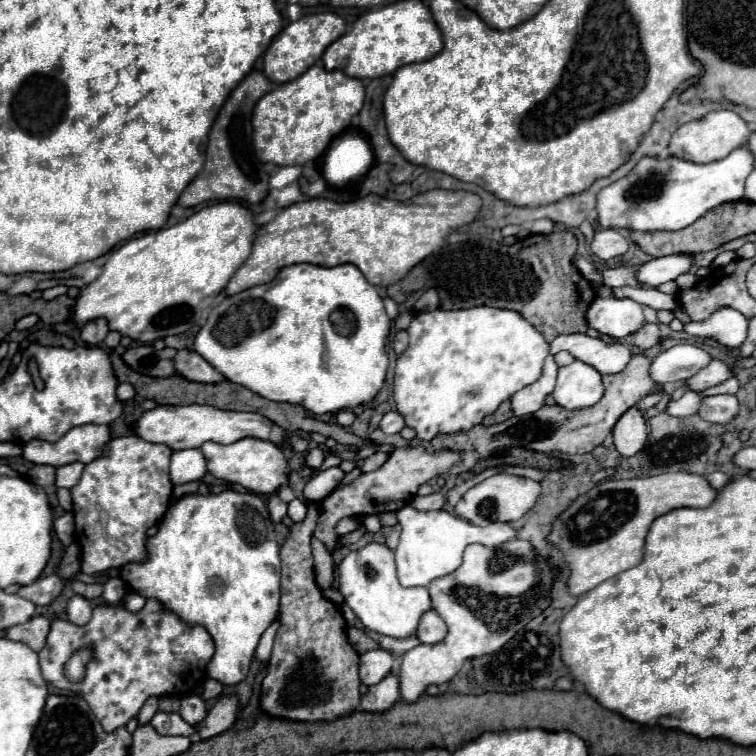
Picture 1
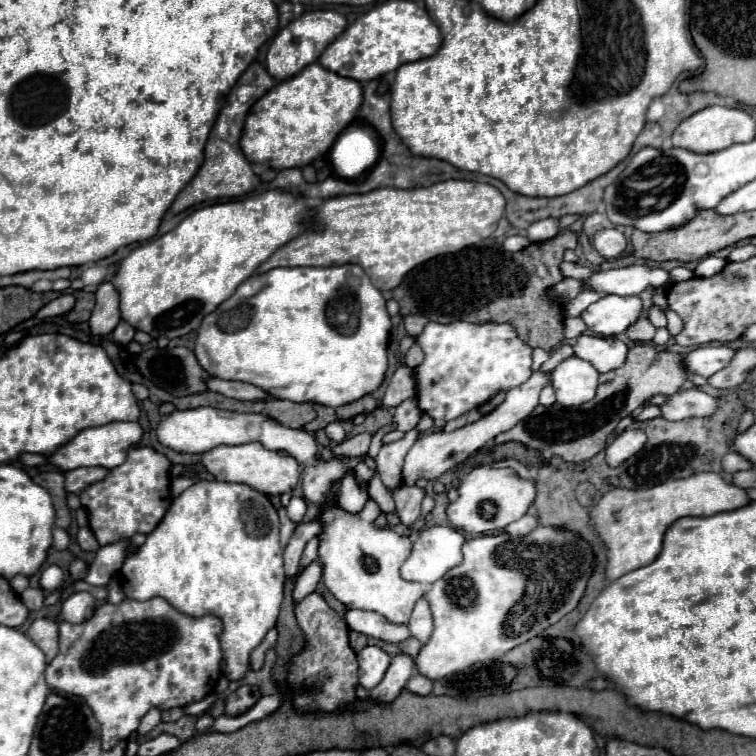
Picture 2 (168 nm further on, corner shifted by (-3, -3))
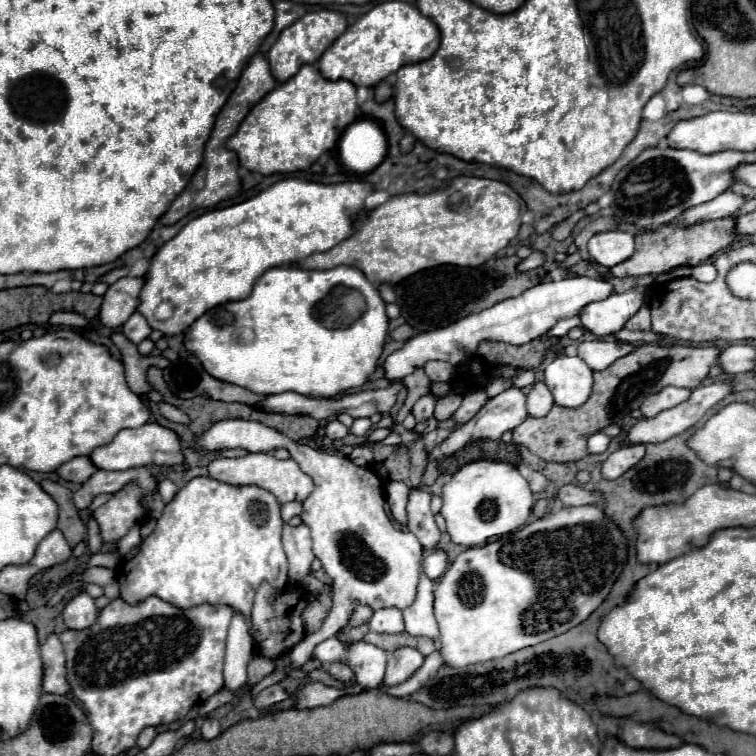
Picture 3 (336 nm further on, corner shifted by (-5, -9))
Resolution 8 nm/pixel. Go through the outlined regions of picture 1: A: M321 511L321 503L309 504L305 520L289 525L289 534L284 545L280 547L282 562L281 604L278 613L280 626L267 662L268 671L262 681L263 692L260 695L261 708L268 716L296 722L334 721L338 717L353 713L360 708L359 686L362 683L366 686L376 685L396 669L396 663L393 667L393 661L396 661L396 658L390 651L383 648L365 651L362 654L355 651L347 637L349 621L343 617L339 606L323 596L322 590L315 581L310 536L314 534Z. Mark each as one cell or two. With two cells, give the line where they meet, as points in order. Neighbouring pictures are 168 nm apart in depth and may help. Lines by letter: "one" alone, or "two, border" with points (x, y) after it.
A: two, border (360, 654), (358, 676), (362, 682)

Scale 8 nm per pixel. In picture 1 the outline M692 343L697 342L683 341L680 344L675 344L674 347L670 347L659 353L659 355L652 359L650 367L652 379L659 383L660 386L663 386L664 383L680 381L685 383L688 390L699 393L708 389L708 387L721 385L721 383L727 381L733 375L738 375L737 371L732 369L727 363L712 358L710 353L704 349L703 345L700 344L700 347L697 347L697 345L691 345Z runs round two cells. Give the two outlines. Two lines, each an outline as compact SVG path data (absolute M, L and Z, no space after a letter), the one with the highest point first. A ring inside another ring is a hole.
M683 341L674 347L659 353L652 359L650 375L654 381L663 386L664 383L682 382L686 383L695 376L699 370L706 367L712 356L703 345L691 345L693 341Z
M712 358L712 361L699 370L695 376L692 376L691 380L687 380L685 385L688 390L699 393L708 389L708 387L721 385L721 383L727 381L729 377L733 377L733 375L737 376L738 373L730 365L719 359Z

